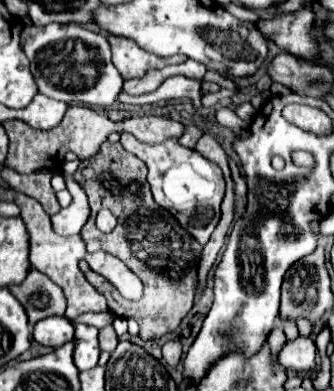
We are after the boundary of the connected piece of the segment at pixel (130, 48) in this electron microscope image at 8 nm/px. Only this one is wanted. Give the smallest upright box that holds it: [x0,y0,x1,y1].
[107,36,187,80]

